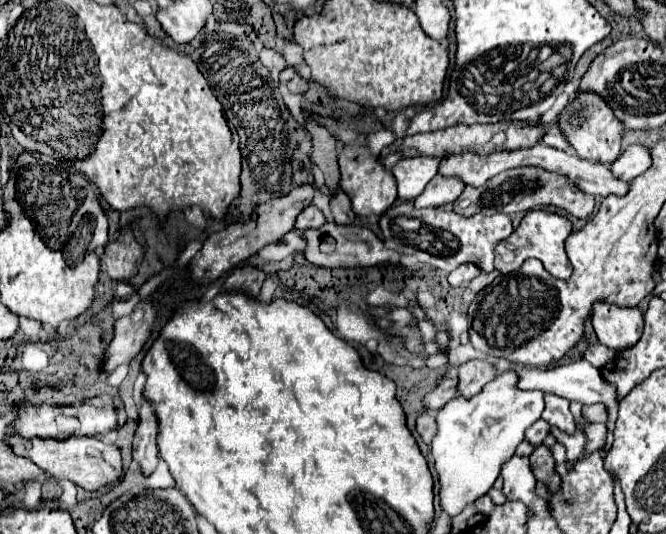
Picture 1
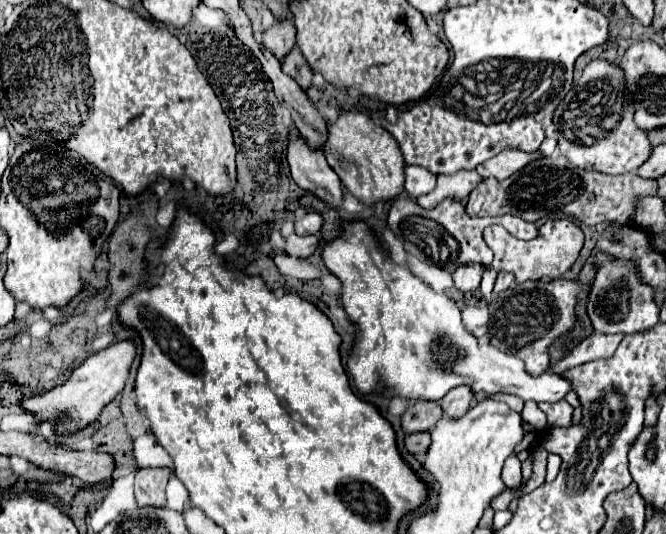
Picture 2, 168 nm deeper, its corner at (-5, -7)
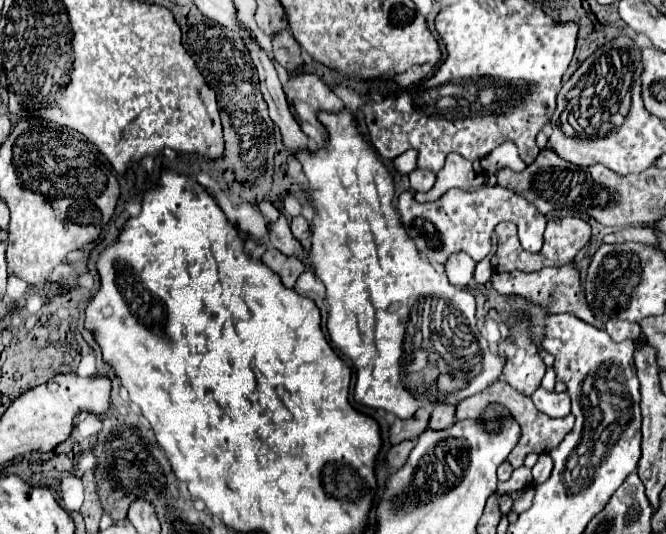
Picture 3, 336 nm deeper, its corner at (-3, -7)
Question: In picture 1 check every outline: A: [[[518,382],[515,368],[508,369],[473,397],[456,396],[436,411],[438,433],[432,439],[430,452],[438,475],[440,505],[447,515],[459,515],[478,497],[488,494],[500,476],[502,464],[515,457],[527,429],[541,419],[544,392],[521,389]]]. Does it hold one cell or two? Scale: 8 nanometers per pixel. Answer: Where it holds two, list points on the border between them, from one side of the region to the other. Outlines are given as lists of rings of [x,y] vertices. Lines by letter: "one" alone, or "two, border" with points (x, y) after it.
A: one

